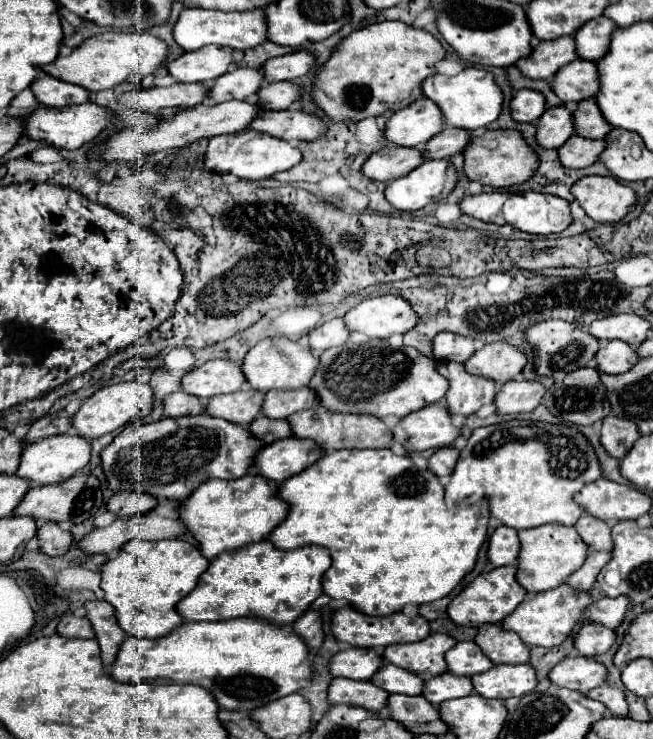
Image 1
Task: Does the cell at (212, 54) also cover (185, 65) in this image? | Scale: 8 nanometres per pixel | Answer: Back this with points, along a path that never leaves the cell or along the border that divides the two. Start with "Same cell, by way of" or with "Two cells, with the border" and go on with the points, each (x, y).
Same cell, by way of (198, 62)

